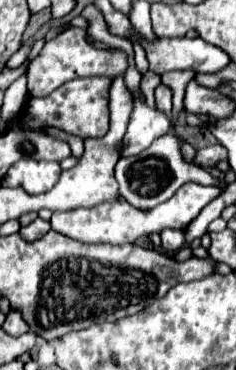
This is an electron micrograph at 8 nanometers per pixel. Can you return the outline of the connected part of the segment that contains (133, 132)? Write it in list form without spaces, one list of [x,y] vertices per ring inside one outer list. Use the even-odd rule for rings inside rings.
[[[131,91],[131,97],[133,97],[133,113],[129,119],[127,133],[123,137],[121,157],[139,155],[157,137],[169,133],[169,129],[171,129],[167,117],[161,111],[151,109],[137,91]]]

